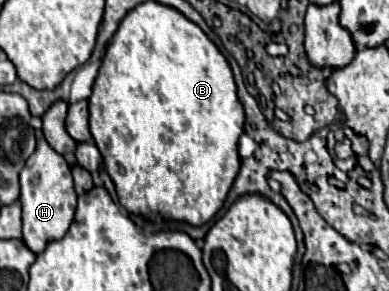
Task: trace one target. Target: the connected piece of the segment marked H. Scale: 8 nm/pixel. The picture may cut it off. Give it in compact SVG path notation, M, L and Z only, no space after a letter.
M45 137L37 139L37 149L21 171L19 201L23 205L23 241L33 253L41 253L47 247L47 241L61 239L73 223L77 195L73 189L71 169L67 161L45 141Z

